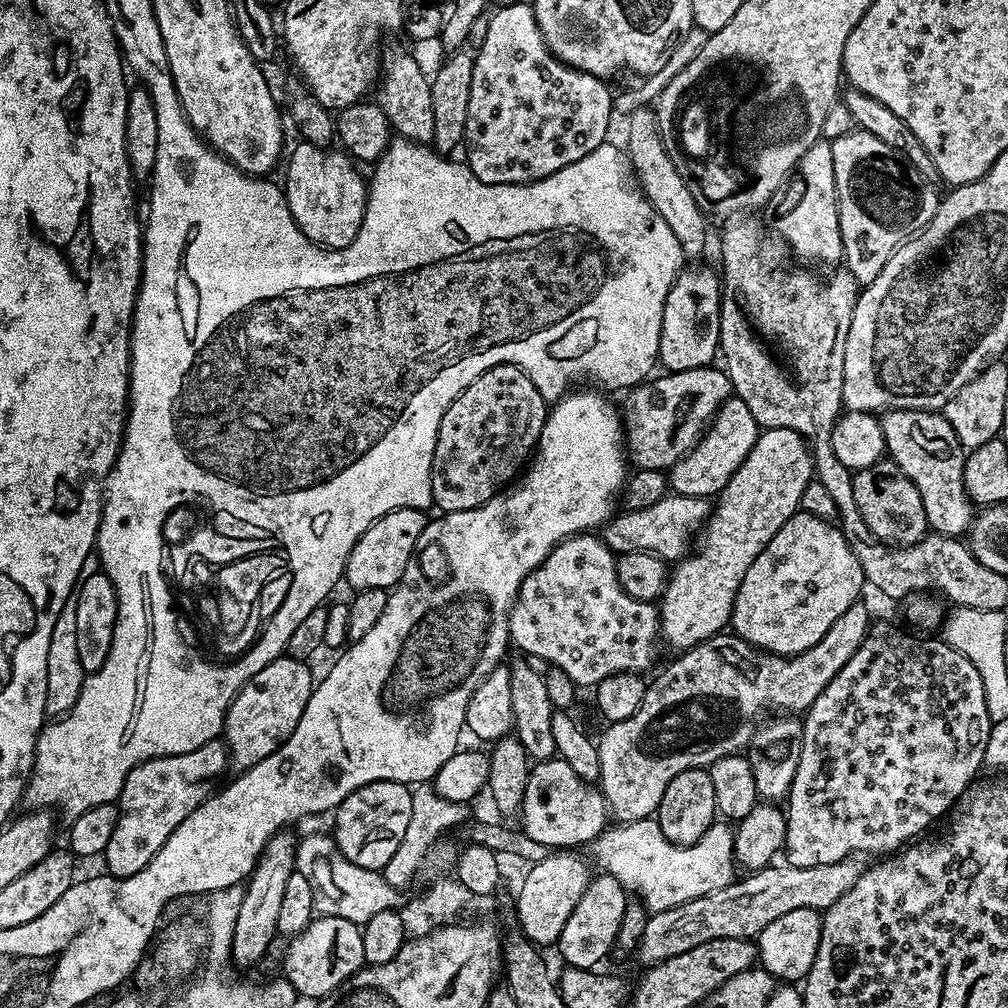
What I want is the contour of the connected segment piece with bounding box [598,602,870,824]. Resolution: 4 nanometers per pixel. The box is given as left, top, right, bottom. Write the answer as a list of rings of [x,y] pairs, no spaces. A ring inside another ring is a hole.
[[[857,602],[850,606],[850,610],[846,610],[846,614],[841,614],[838,617],[838,622],[834,622],[834,626],[830,626],[830,630],[826,630],[826,634],[822,634],[822,638],[818,642],[814,642],[814,646],[810,646],[810,650],[800,652],[796,656],[776,656],[772,652],[766,652],[748,644],[735,634],[712,636],[709,640],[703,640],[700,644],[681,651],[677,655],[680,657],[656,681],[653,682],[652,680],[647,685],[645,697],[642,698],[642,704],[638,706],[638,710],[635,710],[634,714],[630,715],[630,718],[626,718],[625,721],[609,723],[605,727],[604,737],[598,740],[598,771],[600,770],[598,787],[604,793],[604,800],[608,803],[611,819],[620,824],[629,824],[635,820],[647,820],[655,813],[657,806],[662,802],[662,794],[666,794],[666,786],[670,786],[670,782],[674,782],[674,778],[678,778],[678,774],[695,768],[709,769],[714,762],[718,762],[718,758],[743,753],[752,743],[753,736],[757,735],[756,716],[762,715],[767,708],[781,708],[781,713],[784,714],[803,714],[807,712],[809,706],[814,702],[814,698],[818,698],[818,694],[822,694],[822,690],[826,690],[826,686],[830,686],[834,674],[838,674],[838,670],[842,670],[842,666],[846,666],[846,662],[850,662],[850,658],[854,658],[854,650],[858,650],[858,646],[862,646],[862,642],[868,637],[869,627],[868,608],[864,605],[864,602]]]

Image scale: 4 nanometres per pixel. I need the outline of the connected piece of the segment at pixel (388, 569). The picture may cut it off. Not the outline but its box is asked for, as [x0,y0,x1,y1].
[343,508,429,592]

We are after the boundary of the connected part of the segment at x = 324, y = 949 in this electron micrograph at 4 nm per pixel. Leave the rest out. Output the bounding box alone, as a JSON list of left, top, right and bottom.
[283,915,365,997]

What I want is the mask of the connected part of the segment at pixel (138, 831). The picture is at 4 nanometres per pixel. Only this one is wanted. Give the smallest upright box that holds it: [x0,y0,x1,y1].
[102,738,229,876]

